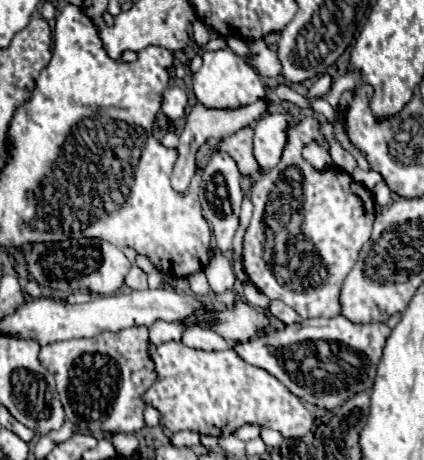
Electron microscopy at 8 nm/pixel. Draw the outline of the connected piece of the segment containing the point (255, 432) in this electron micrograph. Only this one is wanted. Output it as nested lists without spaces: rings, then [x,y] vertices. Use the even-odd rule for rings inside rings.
[[[250,424],[250,426],[242,426],[240,430],[234,432],[234,436],[236,436],[238,440],[242,440],[242,442],[248,442],[248,440],[260,436],[260,428],[258,428],[258,426],[252,426],[252,424]]]

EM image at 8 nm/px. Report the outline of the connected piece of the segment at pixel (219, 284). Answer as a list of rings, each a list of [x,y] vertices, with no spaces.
[[[216,254],[212,258],[212,262],[204,268],[204,272],[206,272],[206,278],[208,278],[208,284],[210,284],[212,292],[222,294],[226,290],[232,290],[236,276],[232,272],[230,260],[224,254]]]

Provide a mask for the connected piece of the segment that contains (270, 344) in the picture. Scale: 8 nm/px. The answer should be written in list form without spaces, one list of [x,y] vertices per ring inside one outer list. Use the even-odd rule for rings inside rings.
[[[344,316],[310,318],[304,320],[304,324],[260,334],[244,344],[238,342],[234,344],[234,350],[248,364],[276,376],[300,400],[332,410],[356,392],[372,388],[388,336],[390,328],[386,324],[354,324]]]

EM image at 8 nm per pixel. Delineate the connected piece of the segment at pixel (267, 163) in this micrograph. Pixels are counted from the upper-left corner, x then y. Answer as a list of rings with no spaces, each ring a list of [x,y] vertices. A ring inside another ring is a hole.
[[[288,112],[266,114],[254,126],[254,156],[262,170],[270,170],[280,162],[288,142],[288,126],[292,118]]]

